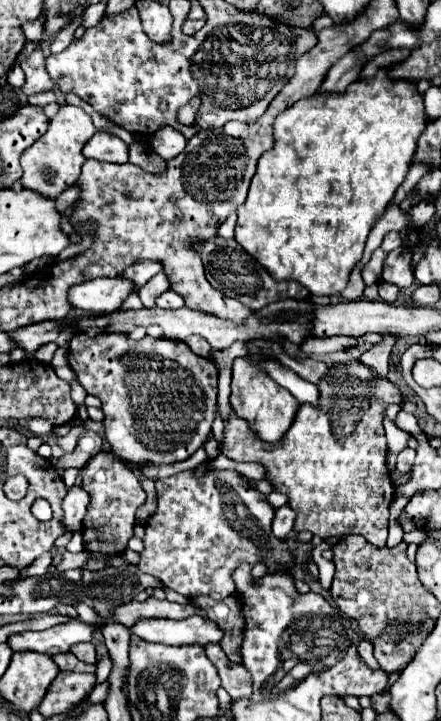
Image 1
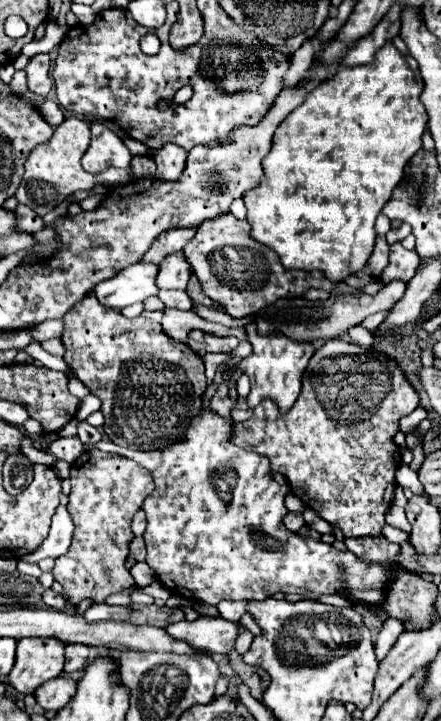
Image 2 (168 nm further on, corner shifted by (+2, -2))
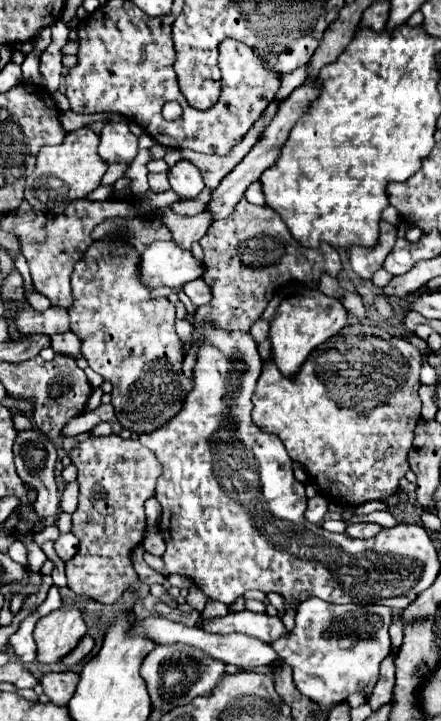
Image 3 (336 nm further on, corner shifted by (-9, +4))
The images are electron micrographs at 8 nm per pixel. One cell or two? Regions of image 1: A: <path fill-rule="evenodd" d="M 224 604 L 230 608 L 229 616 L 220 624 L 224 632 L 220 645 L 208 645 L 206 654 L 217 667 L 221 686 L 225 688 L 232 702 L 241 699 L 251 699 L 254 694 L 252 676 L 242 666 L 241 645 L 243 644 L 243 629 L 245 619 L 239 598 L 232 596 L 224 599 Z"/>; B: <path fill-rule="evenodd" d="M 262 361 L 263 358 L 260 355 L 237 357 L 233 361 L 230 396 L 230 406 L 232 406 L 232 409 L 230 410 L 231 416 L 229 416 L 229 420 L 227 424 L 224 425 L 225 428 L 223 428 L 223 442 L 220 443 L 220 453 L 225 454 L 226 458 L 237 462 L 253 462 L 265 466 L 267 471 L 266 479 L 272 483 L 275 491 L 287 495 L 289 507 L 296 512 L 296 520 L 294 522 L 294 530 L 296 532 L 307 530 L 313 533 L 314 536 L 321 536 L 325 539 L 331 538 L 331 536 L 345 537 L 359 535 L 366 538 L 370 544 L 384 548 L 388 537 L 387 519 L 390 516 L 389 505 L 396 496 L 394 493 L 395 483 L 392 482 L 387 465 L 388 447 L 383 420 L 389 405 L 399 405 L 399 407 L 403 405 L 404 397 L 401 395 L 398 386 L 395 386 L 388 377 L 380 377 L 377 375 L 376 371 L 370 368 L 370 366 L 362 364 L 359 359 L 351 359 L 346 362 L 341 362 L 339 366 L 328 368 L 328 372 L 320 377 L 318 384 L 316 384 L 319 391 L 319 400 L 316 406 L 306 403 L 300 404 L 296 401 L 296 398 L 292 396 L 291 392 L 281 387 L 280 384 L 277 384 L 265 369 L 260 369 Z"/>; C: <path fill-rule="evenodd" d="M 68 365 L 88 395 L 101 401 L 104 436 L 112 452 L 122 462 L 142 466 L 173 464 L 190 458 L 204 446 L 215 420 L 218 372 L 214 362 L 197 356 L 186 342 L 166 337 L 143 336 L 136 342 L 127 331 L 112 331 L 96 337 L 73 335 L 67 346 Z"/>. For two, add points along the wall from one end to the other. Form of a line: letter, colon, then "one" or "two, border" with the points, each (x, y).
A: two, border (220, 645), (222, 652), (231, 662), (241, 664)
B: two, border (300, 404), (287, 429), (275, 443), (265, 441), (257, 436), (250, 425), (231, 409)
C: one

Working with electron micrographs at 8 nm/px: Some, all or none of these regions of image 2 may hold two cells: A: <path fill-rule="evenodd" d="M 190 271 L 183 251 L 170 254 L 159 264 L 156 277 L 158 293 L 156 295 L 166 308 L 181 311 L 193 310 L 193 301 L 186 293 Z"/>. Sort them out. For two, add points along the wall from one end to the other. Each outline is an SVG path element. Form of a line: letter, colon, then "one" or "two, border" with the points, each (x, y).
A: two, border (158, 291), (170, 288), (183, 289), (185, 291)

